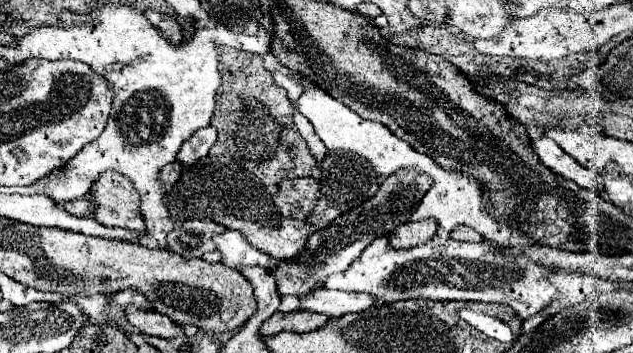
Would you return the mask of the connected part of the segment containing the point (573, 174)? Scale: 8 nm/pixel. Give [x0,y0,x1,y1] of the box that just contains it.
[531,135,603,195]

